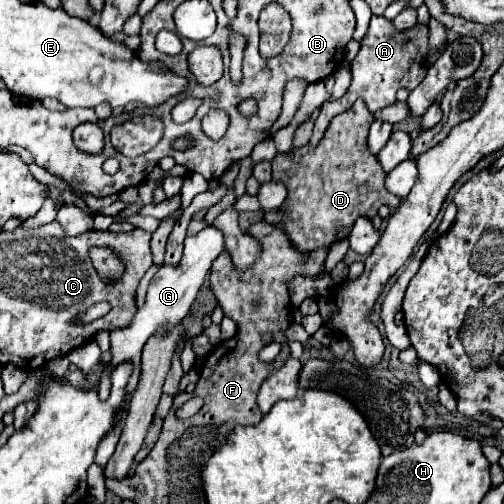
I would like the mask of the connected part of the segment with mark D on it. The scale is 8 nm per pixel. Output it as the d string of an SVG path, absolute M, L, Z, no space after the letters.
M356 101L352 109L340 113L332 119L328 131L324 133L318 147L298 147L290 153L278 153L272 159L272 175L276 181L282 181L288 187L288 199L278 211L264 213L264 219L272 225L280 225L282 231L288 235L290 243L300 251L314 251L314 249L328 249L332 243L346 239L356 223L358 217L376 216L378 209L386 205L391 209L397 208L401 199L388 192L384 186L386 173L378 163L376 157L368 149L368 129L374 121L372 113L364 105L364 101Z

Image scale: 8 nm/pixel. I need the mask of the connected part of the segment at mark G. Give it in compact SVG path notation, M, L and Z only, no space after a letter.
M202 229L198 235L194 237L186 237L184 241L184 257L182 261L176 265L176 267L170 267L170 265L162 265L156 275L150 279L150 285L148 285L148 293L146 293L146 301L142 307L136 309L134 317L132 317L132 323L128 327L122 327L122 329L114 329L110 333L110 353L112 353L112 359L108 363L108 369L112 371L112 367L116 365L122 365L122 363L132 363L134 369L132 369L132 375L128 379L128 387L126 387L126 397L124 397L124 405L120 407L120 411L116 411L116 419L114 419L114 425L112 429L102 437L100 445L98 445L98 451L96 451L96 457L94 457L94 463L100 465L102 469L106 467L108 459L112 457L116 445L118 445L118 439L120 439L120 433L122 433L122 415L126 413L128 405L130 405L130 399L132 399L132 393L136 391L138 387L138 381L140 381L140 361L142 361L142 349L146 345L146 341L154 335L158 335L160 331L162 333L168 333L170 329L174 329L178 323L182 323L182 319L188 315L208 271L210 271L210 265L212 261L216 259L218 253L224 251L224 237L218 229Z

